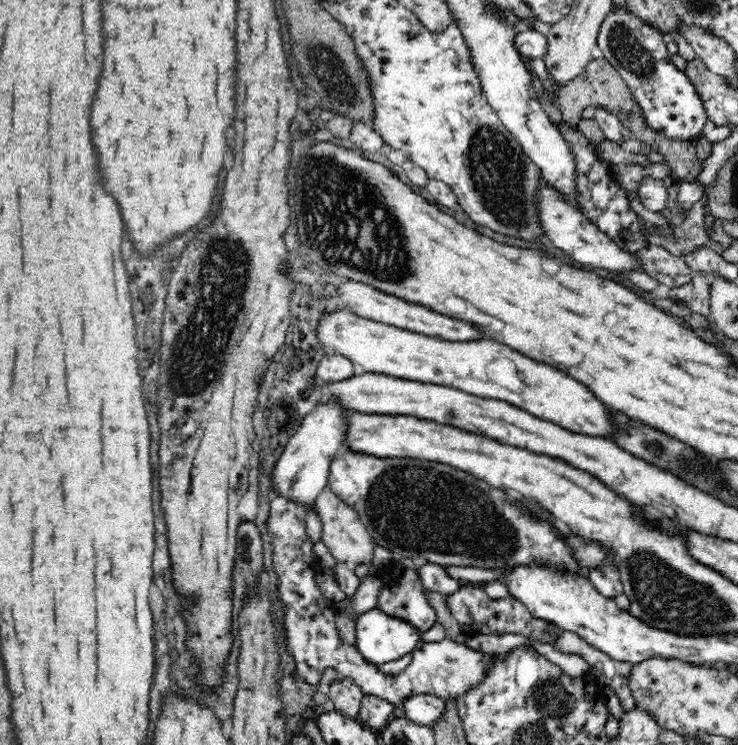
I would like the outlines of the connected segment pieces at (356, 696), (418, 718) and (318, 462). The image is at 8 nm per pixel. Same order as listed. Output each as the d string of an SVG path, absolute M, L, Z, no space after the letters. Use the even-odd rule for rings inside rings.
M339 679L330 685L330 692L327 695L331 708L348 717L358 716L364 694L355 682Z
M414 694L404 702L401 710L403 716L422 726L432 727L446 712L446 702L437 696Z
M338 402L318 403L300 423L296 434L290 437L284 452L276 460L274 468L274 486L280 492L279 496L294 504L306 505L308 512L312 510L316 497L322 494L328 485L328 474L332 458L341 452L346 444L346 418L349 410L338 405Z

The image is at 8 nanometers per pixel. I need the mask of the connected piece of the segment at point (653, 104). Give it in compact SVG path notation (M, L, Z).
M610 10L601 24L597 46L606 59L620 73L634 100L639 104L646 124L656 134L662 133L667 140L695 141L702 134L708 120L701 95L697 92L689 76L680 71L668 58L667 38L640 22L628 10Z

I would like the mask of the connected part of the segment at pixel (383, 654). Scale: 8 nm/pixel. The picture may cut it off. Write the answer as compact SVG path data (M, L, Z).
M378 607L357 616L353 643L360 656L364 657L370 664L380 666L398 660L398 658L412 652L420 640L421 634L418 633L418 629L414 628L414 625L408 621L398 620L398 617L388 615Z

